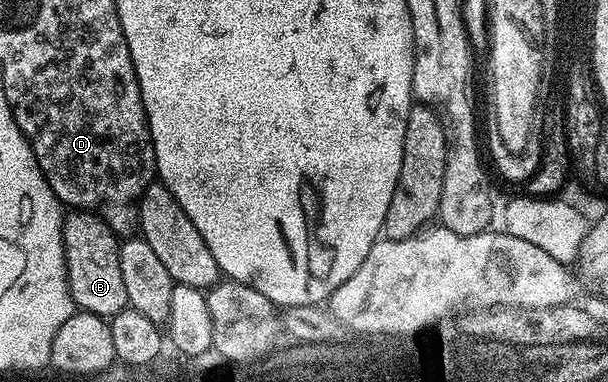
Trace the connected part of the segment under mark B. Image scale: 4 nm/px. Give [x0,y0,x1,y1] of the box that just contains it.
[63,209,129,320]

